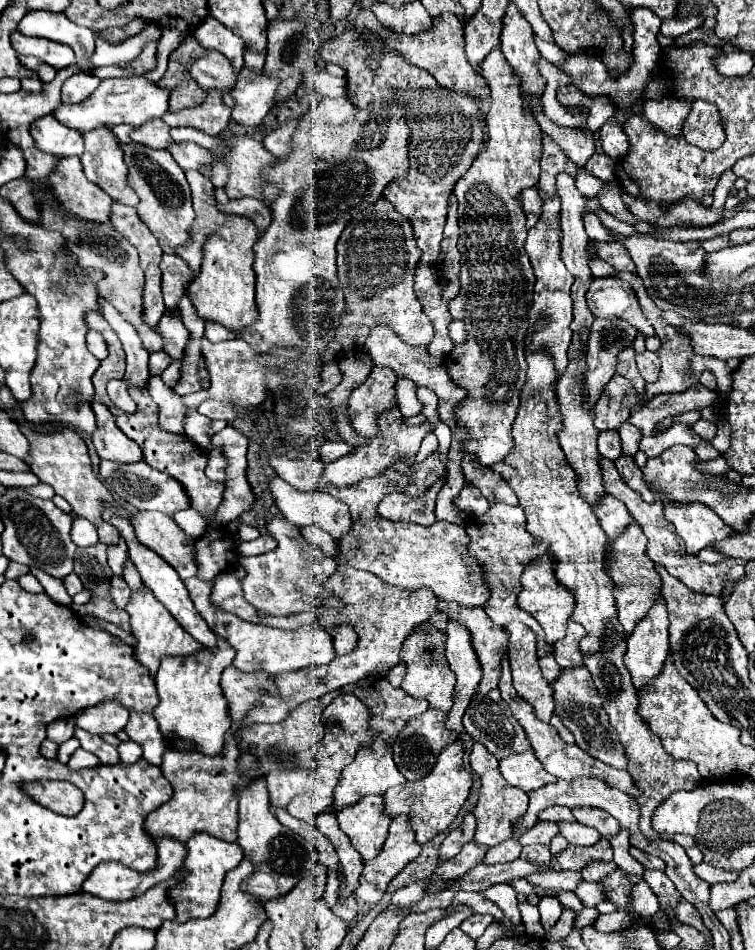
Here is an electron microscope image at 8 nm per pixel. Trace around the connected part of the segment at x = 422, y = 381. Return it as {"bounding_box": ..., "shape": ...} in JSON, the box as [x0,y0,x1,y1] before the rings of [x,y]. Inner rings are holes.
{"bounding_box":[364,326,464,428],"shape":[[[374,326],[370,328],[368,336],[366,336],[366,346],[364,346],[366,354],[372,358],[372,362],[376,366],[388,366],[392,368],[398,376],[406,376],[410,378],[414,384],[418,386],[426,386],[430,390],[436,392],[438,396],[438,414],[440,420],[444,424],[448,424],[450,428],[454,428],[454,408],[458,406],[458,402],[464,398],[464,390],[458,388],[448,376],[446,376],[446,368],[438,358],[432,358],[428,354],[428,350],[422,350],[420,346],[406,346],[404,342],[400,342],[400,338],[394,334],[394,330],[390,330],[390,326]]]}

